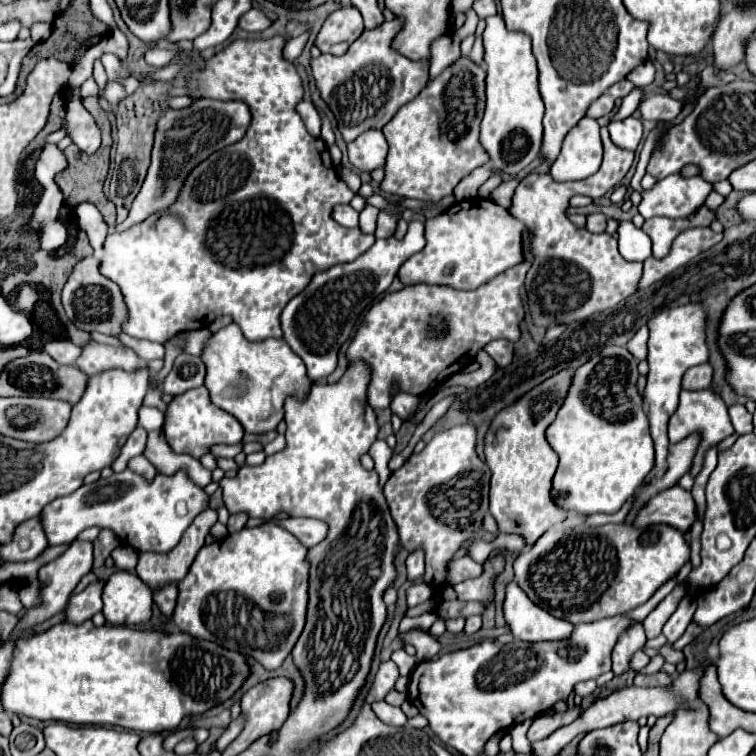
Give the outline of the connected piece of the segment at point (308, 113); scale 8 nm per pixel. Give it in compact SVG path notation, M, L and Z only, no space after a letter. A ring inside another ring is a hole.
M301 101L297 107L297 113L301 115L307 131L313 135L313 137L319 137L321 135L321 117L317 113L317 109L313 107L311 101Z

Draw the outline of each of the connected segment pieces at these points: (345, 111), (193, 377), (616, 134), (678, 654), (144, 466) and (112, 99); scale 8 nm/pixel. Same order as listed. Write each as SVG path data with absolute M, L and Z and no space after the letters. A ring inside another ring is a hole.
M399 19L385 21L371 31L363 31L363 35L347 49L345 55L319 55L317 59L311 59L311 71L317 91L333 111L339 123L339 131L347 143L365 129L381 129L405 103L409 103L427 85L427 63L413 63L391 49L391 41L399 29Z
M181 353L175 359L173 369L163 383L163 391L171 393L171 395L181 395L189 389L201 387L205 381L205 373L207 373L207 369L205 369L205 363L201 357Z
M627 117L623 121L611 121L609 133L611 133L611 141L615 145L635 151L639 141L641 141L643 127L641 127L641 121L637 117Z
M669 645L661 647L661 655L665 657L665 661L667 661L667 663L673 663L673 665L677 665L677 663L685 661L685 655L683 655L683 651L675 651L675 649L671 649Z
M139 455L132 458L128 462L128 468L132 469L140 475L143 475L143 477L145 477L145 479L149 479L149 481L151 481L157 474L155 467L144 455Z
M109 81L109 83L107 83L107 87L105 87L105 91L101 93L101 97L103 97L103 99L107 99L111 105L117 105L117 103L125 97L125 91L123 91L123 87L121 87L121 85L117 85L115 81Z

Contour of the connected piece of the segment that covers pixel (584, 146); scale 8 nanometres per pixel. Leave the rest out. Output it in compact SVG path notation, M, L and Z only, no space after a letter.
M583 117L563 139L563 147L555 163L551 165L551 177L555 181L575 181L593 175L603 157L603 145L599 137L597 119Z

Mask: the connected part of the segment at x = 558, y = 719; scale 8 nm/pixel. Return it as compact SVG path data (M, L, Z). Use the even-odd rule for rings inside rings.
M575 707L573 711L565 711L565 713L555 713L553 717L539 715L539 717L535 717L535 721L531 723L529 733L527 733L527 739L529 739L531 743L541 741L541 739L549 737L551 733L555 733L559 727L573 723L577 717L579 717L579 707Z

